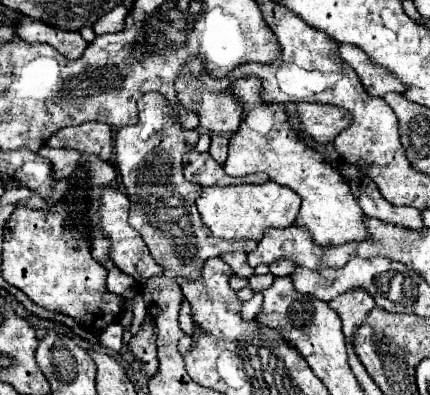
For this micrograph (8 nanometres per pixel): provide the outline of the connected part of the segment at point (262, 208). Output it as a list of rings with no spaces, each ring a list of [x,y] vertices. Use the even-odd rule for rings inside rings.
[[[276,182],[266,184],[240,184],[240,186],[210,186],[204,188],[202,194],[196,200],[196,208],[200,212],[200,218],[204,226],[210,228],[210,232],[216,238],[224,240],[240,240],[240,238],[252,238],[260,240],[266,228],[288,228],[294,224],[294,218],[300,212],[300,196]]]

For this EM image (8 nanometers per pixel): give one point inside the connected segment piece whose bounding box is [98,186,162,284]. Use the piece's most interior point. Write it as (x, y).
(128, 252)

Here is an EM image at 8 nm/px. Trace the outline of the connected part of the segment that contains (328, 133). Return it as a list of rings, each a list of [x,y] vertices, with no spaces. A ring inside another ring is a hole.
[[[298,102],[296,112],[302,132],[316,142],[332,142],[350,124],[348,112],[336,106]]]

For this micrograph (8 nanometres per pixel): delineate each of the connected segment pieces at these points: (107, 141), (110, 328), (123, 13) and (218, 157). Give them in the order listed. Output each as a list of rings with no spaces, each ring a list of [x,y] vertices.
[[[86,122],[78,126],[68,126],[48,140],[48,146],[52,148],[76,148],[84,154],[98,154],[106,156],[110,160],[114,152],[114,140],[112,140],[112,128],[104,122]]]
[[[118,322],[108,324],[102,332],[100,332],[100,344],[112,350],[120,350],[122,348],[122,326]]]
[[[126,4],[116,6],[114,10],[110,10],[108,14],[104,14],[96,24],[94,24],[94,32],[96,34],[108,34],[108,32],[120,32],[120,28],[124,28],[124,18],[128,16],[128,8]]]
[[[214,134],[214,136],[212,136],[210,154],[212,154],[212,158],[214,158],[218,164],[224,164],[224,160],[226,160],[226,156],[228,156],[228,142],[230,142],[228,136],[222,136],[222,134]]]

